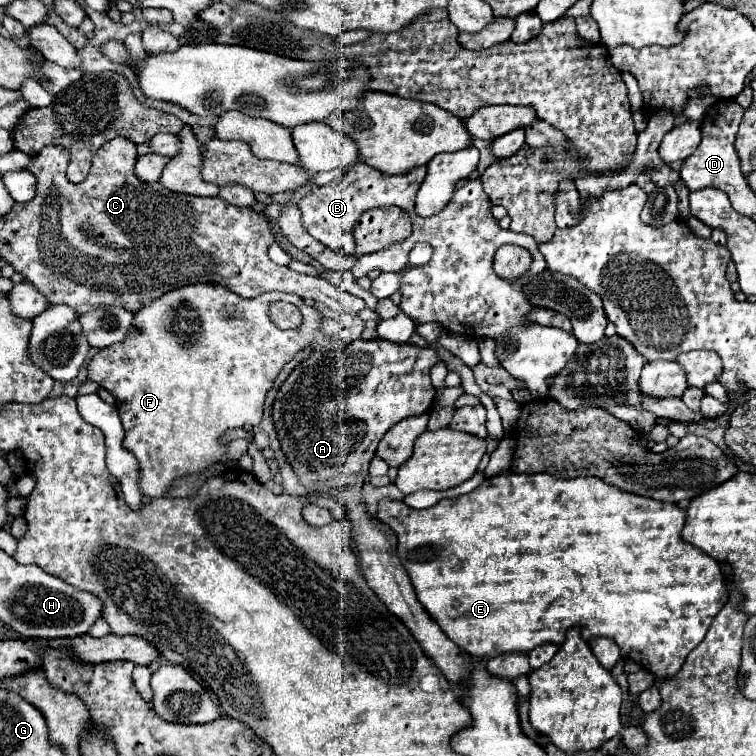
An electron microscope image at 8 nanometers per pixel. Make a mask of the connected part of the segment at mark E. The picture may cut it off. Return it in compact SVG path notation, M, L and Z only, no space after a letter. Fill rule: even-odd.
M506 470L492 478L486 478L470 494L464 494L454 500L442 500L440 504L426 510L414 510L402 500L380 498L376 518L394 530L398 540L398 558L412 580L420 604L428 610L428 614L438 622L438 626L452 642L456 642L462 650L476 658L496 658L496 654L508 652L530 652L538 644L546 642L562 644L564 630L578 626L584 640L590 640L592 636L612 638L620 646L624 658L640 662L648 672L656 676L674 676L684 664L684 658L704 640L714 616L724 606L722 596L726 594L726 582L722 568L706 552L696 546L690 546L680 538L680 532L684 528L684 510L680 510L676 504L666 504L652 498L622 492L604 484L596 476L564 478L552 474L516 474L512 470Z

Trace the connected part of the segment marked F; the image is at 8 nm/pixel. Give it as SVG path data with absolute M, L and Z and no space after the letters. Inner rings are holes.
M192 284L192 286L184 286L184 288L176 288L168 294L164 294L162 298L154 300L152 304L140 308L136 314L134 314L134 322L132 322L132 328L130 332L126 334L126 338L120 342L120 344L112 344L108 348L102 348L88 364L88 380L96 382L98 386L110 390L116 398L116 408L120 412L120 418L122 418L122 424L124 424L124 430L126 430L126 436L124 436L124 442L122 446L132 452L138 460L138 472L140 472L140 490L144 496L156 496L156 498L162 498L168 494L168 490L172 488L172 482L182 478L182 476L188 476L188 474L200 474L202 470L206 470L208 466L212 464L224 464L228 468L232 468L232 458L228 458L228 444L220 444L222 442L222 436L226 434L226 430L230 428L248 428L248 426L256 426L260 420L262 420L262 414L264 414L264 400L266 400L266 394L268 390L272 388L278 372L284 368L286 362L292 360L294 354L298 354L300 350L304 348L318 348L320 344L324 342L330 342L332 338L326 336L320 328L320 312L316 308L310 308L304 304L302 298L298 298L296 294L284 294L284 292L266 292L266 294L260 294L256 298L250 298L250 300L244 300L240 298L238 294L232 294L232 290L228 290L226 286L220 286L220 284ZM272 302L292 302L300 312L302 312L302 326L294 328L294 330L280 330L272 324L270 316L268 316L268 308Z

